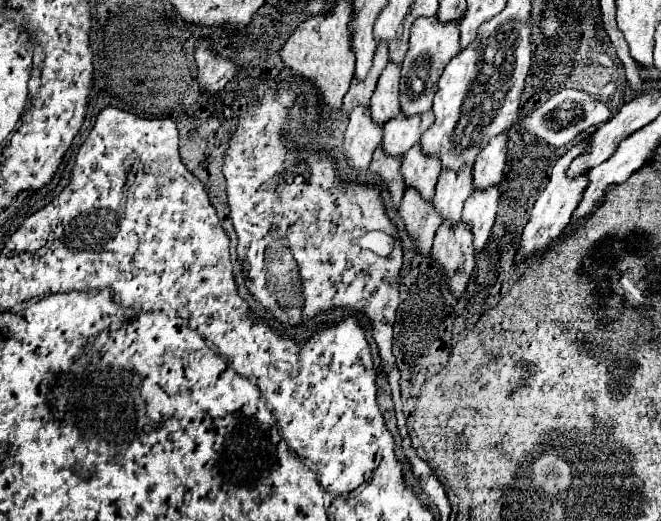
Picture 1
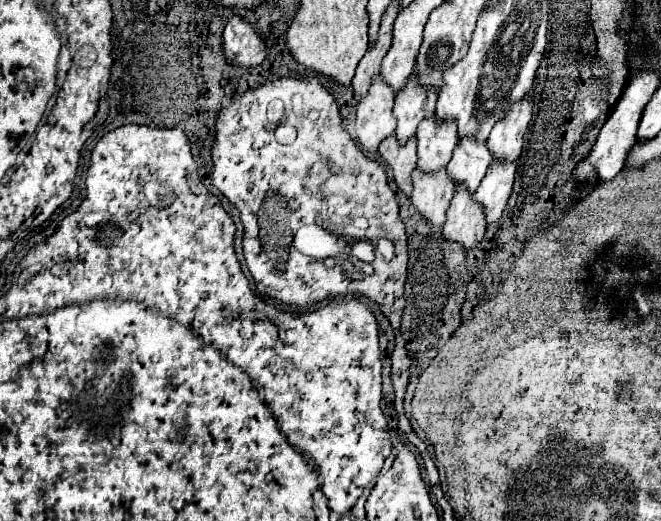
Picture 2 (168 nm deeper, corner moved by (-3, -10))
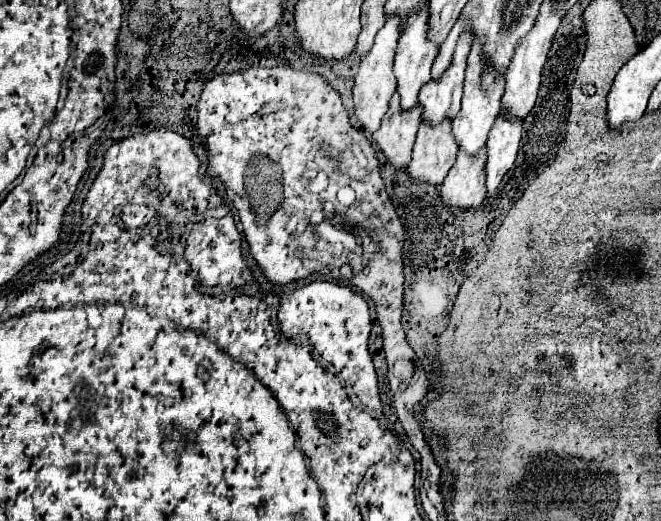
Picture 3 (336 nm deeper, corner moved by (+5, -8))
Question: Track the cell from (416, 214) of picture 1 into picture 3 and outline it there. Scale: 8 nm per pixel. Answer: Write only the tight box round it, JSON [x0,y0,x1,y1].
[407,119,457,185]

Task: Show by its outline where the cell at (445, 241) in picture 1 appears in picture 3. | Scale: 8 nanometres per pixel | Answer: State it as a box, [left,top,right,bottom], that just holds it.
[441,149,487,207]

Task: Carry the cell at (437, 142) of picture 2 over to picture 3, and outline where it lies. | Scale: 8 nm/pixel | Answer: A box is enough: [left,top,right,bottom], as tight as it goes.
[419,29,473,121]

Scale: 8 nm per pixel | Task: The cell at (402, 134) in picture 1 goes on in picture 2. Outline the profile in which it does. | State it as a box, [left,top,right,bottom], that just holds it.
[393,75,437,145]

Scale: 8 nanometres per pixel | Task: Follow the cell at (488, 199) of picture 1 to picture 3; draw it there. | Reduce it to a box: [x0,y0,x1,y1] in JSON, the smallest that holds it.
[487,115,523,197]

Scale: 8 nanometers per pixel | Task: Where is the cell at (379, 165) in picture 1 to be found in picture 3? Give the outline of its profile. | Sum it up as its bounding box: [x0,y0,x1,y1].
[373,93,423,169]

